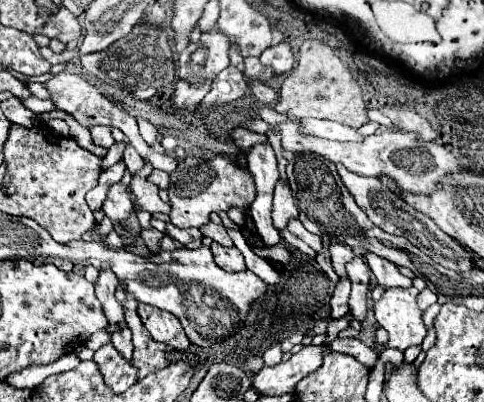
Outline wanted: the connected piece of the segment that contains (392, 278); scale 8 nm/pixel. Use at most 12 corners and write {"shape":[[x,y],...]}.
{"shape":[[367,252],[365,258],[379,286],[411,288],[393,262]]}

